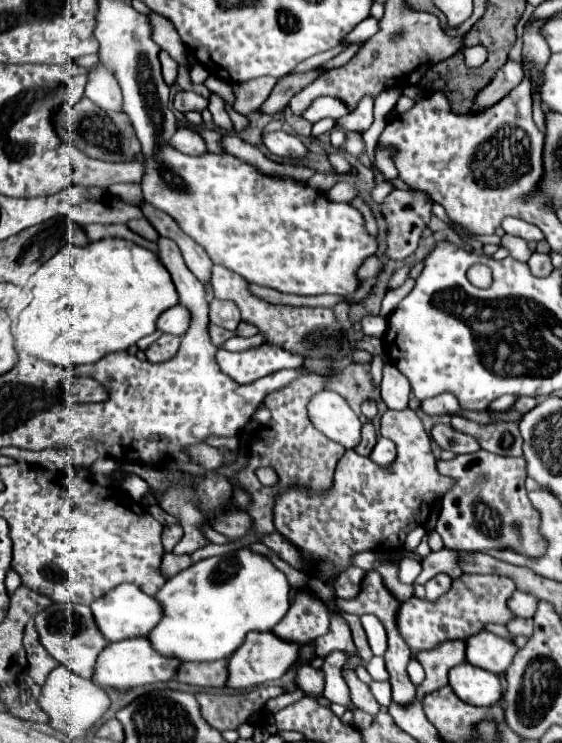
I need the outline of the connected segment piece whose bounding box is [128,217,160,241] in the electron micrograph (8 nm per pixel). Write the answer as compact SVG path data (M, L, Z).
M142 217L142 219L134 219L134 221L130 221L128 223L128 227L134 231L134 233L138 233L138 235L142 235L144 239L148 239L148 241L158 241L158 231Z

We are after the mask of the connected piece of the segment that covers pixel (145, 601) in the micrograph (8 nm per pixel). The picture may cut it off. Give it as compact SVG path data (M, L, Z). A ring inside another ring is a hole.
M130 583L118 585L106 597L100 597L98 601L94 601L90 609L94 615L96 627L100 629L100 633L104 633L104 637L110 643L132 639L132 637L146 637L150 629L160 621L160 613L162 613L154 597L142 593L136 585L130 585Z

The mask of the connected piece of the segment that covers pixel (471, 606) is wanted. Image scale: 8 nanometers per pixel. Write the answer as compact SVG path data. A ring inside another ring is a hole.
M460 575L452 581L452 587L440 601L428 601L412 597L401 603L397 614L397 627L412 651L412 659L420 651L428 651L438 647L444 641L452 639L468 639L474 633L486 629L488 623L508 625L512 621L512 613L506 607L508 597L514 593L514 581L510 577L500 575Z

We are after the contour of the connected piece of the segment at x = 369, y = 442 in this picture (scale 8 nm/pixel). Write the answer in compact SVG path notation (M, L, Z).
M368 421L368 423L364 423L364 425L362 425L362 437L360 437L360 445L356 445L356 449L354 449L354 451L356 451L358 455L368 457L374 445L376 445L376 429L374 429L374 425Z

